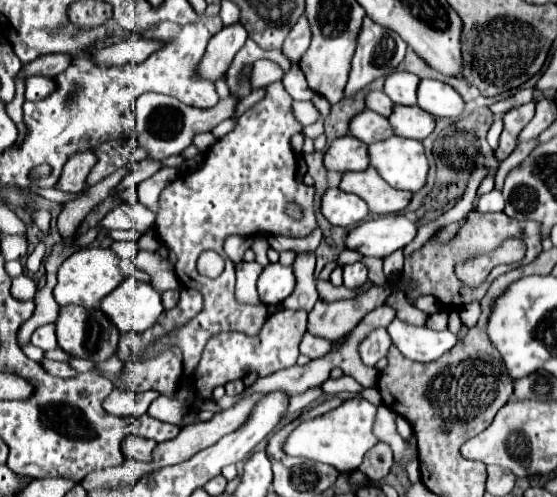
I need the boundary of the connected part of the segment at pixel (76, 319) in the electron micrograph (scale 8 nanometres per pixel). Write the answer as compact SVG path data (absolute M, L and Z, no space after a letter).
M79 305L61 307L61 315L55 321L57 327L57 341L59 347L69 353L71 357L89 359L93 363L103 363L117 351L119 343L119 329L111 323L111 319L101 309L81 309Z

